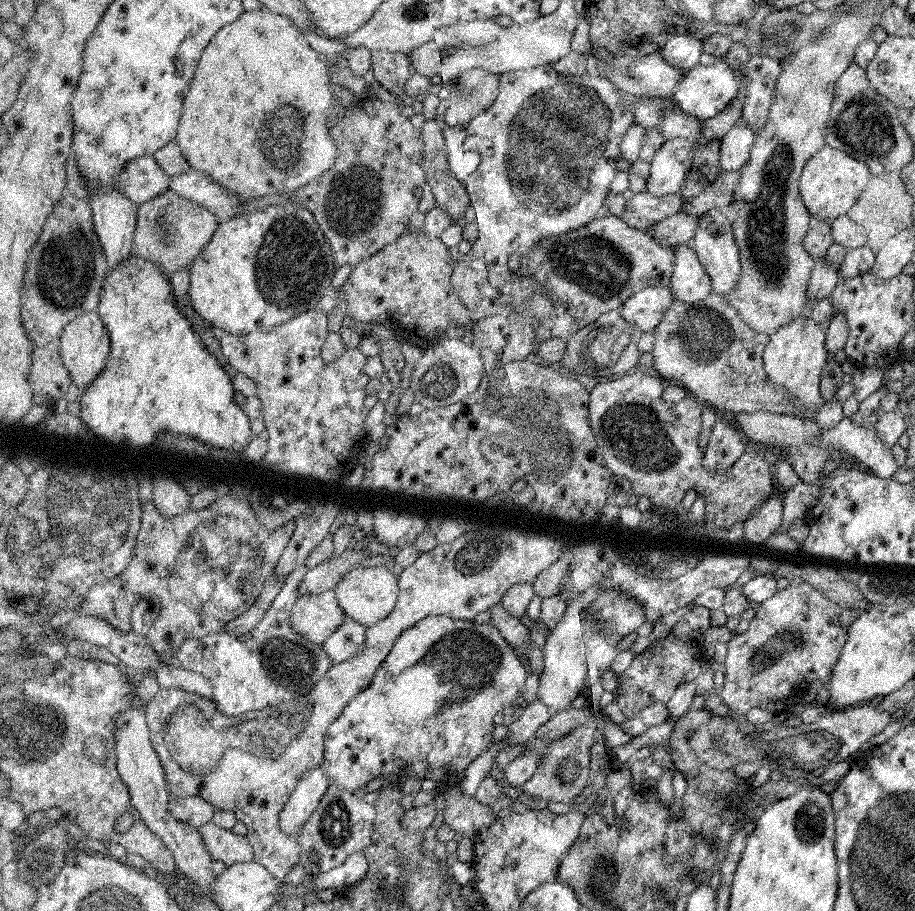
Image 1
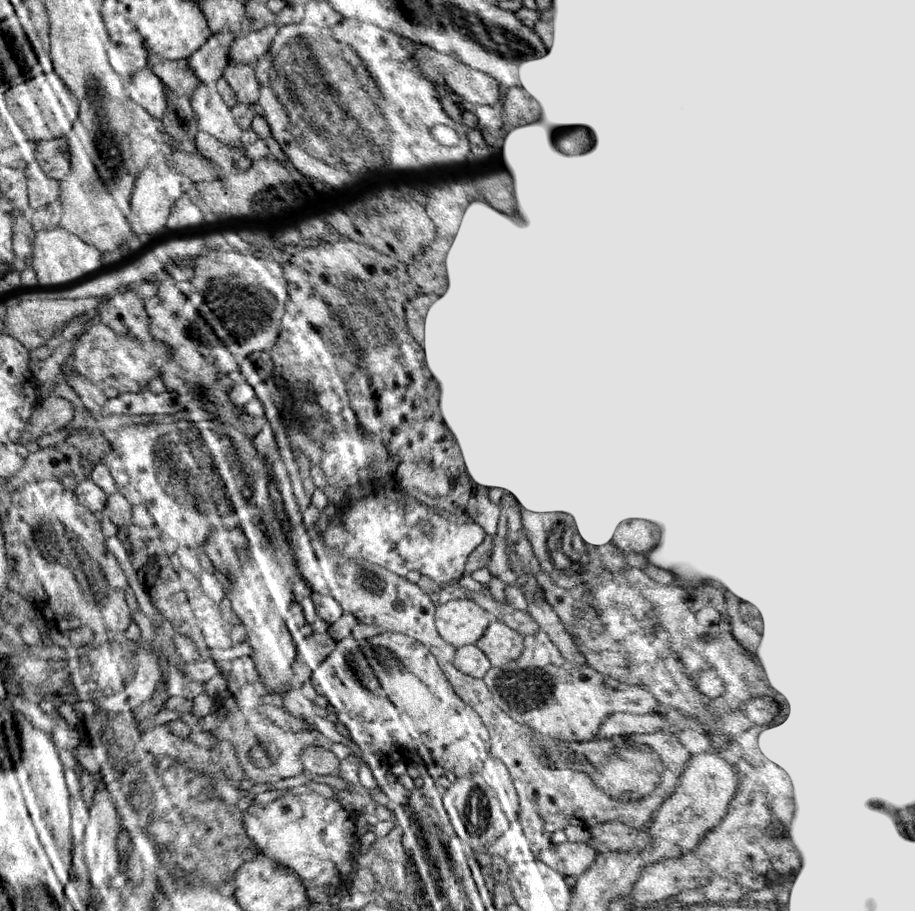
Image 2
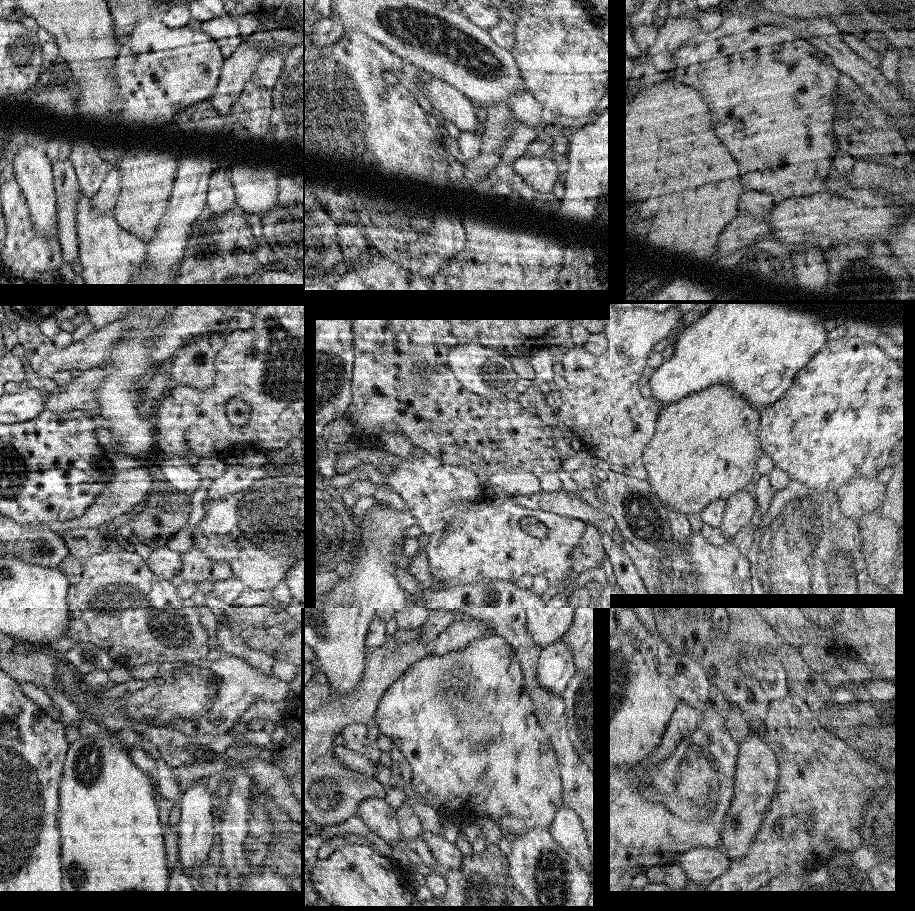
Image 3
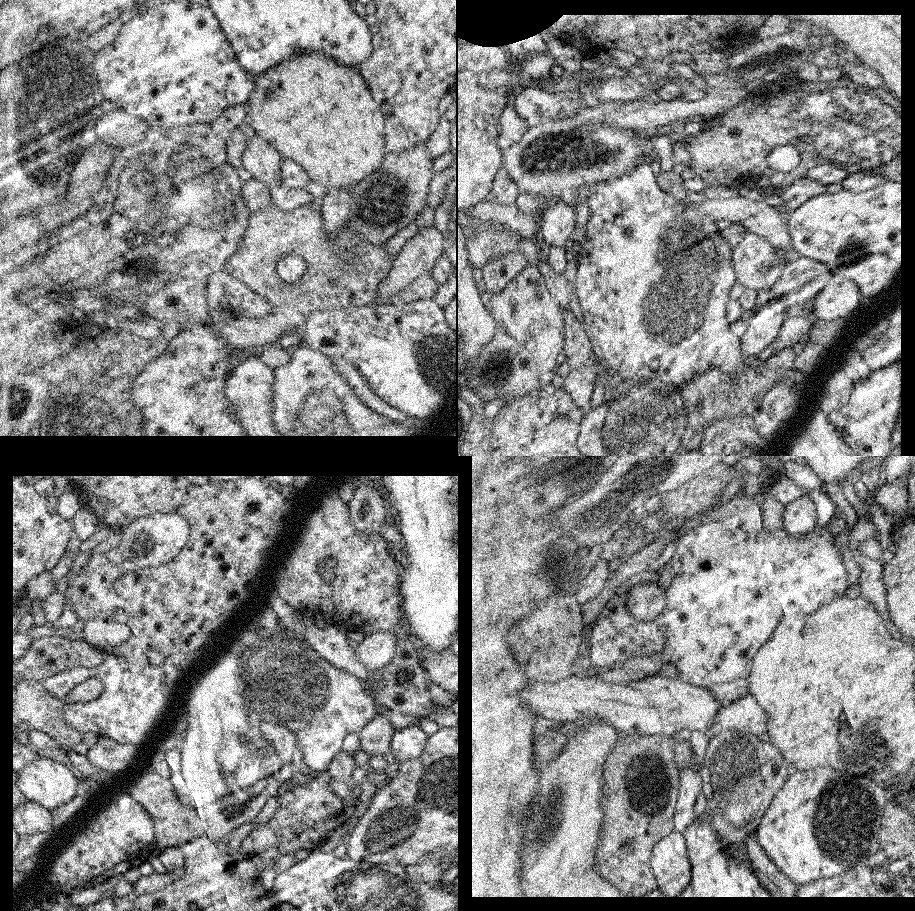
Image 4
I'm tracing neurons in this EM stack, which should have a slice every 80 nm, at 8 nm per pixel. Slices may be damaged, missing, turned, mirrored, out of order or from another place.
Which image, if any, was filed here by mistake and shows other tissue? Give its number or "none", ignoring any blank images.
none

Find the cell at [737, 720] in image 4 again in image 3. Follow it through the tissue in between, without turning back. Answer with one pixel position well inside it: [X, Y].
[743, 230]

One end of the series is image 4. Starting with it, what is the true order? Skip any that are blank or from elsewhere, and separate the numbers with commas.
4, 3, 2, 1

